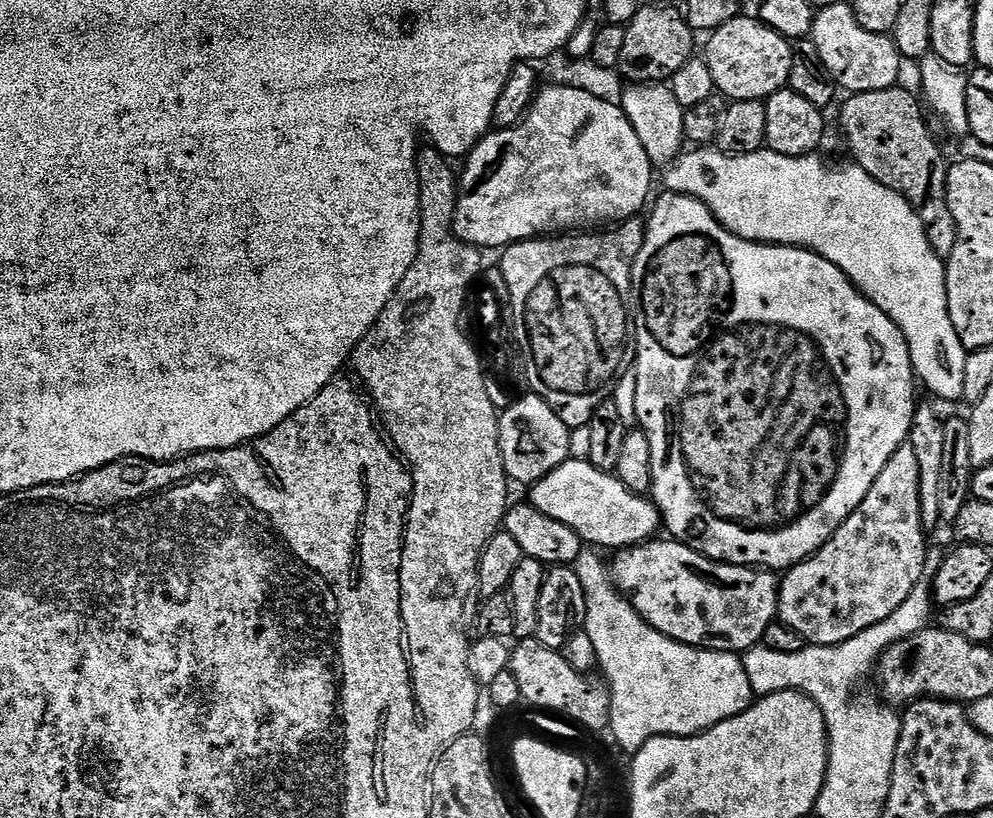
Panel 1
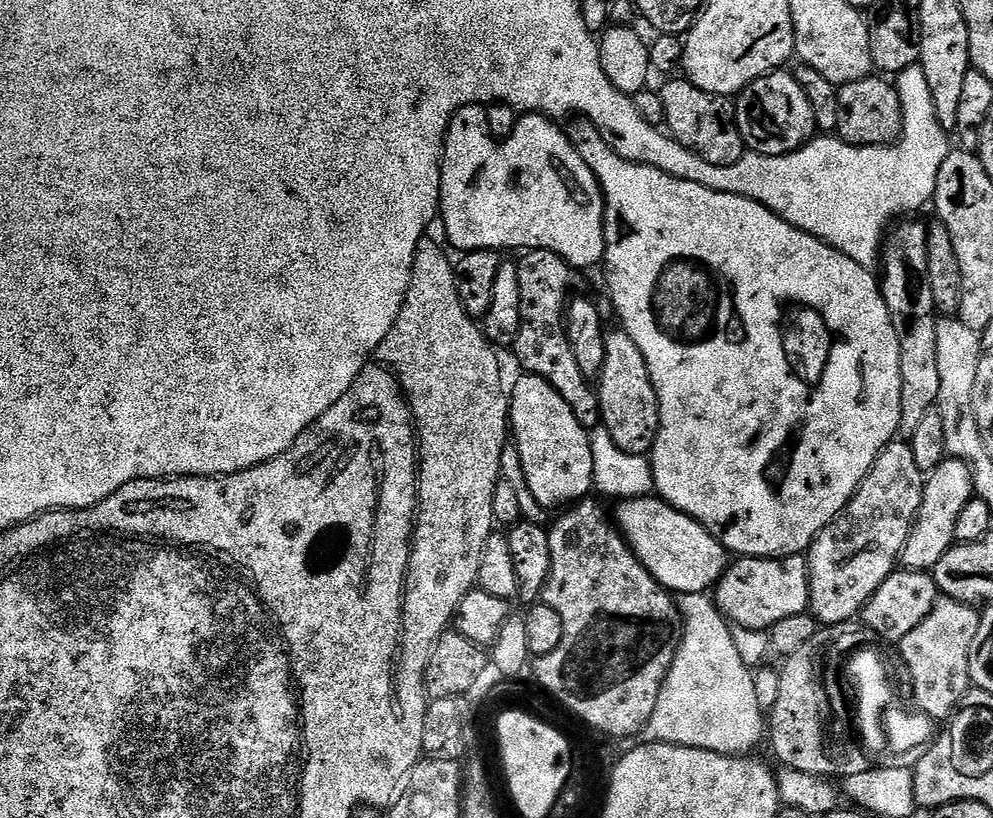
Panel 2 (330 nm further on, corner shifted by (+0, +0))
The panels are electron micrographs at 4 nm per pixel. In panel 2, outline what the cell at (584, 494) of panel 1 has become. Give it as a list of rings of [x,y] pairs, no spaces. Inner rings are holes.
[[[655,495],[635,497],[632,500],[620,500],[614,508],[614,523],[620,529],[621,536],[632,547],[634,555],[640,559],[642,566],[663,588],[672,594],[698,594],[715,589],[726,567],[726,549],[717,542],[696,520],[692,520],[677,508],[657,498]]]

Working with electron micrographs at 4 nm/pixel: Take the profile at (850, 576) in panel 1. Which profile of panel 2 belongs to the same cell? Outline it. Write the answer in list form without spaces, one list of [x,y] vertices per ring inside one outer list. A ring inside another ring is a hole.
[[[900,438],[893,440],[878,454],[874,466],[852,496],[852,501],[817,534],[815,542],[806,553],[808,607],[821,625],[831,626],[855,621],[863,613],[878,586],[882,586],[882,582],[886,582],[886,578],[897,571],[904,547],[912,533],[912,523],[916,521],[916,515],[922,506],[925,479],[926,473],[918,470],[918,462],[914,462],[911,443]]]

